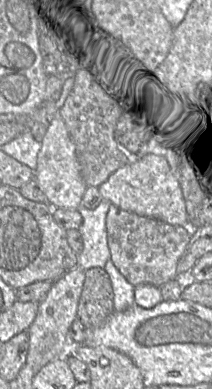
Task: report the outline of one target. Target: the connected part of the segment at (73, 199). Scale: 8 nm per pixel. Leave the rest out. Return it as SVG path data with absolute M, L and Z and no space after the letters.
M58 114L51 120L41 142L34 179L52 208L78 209L82 206L82 198L87 185L79 170L75 145L63 119Z

